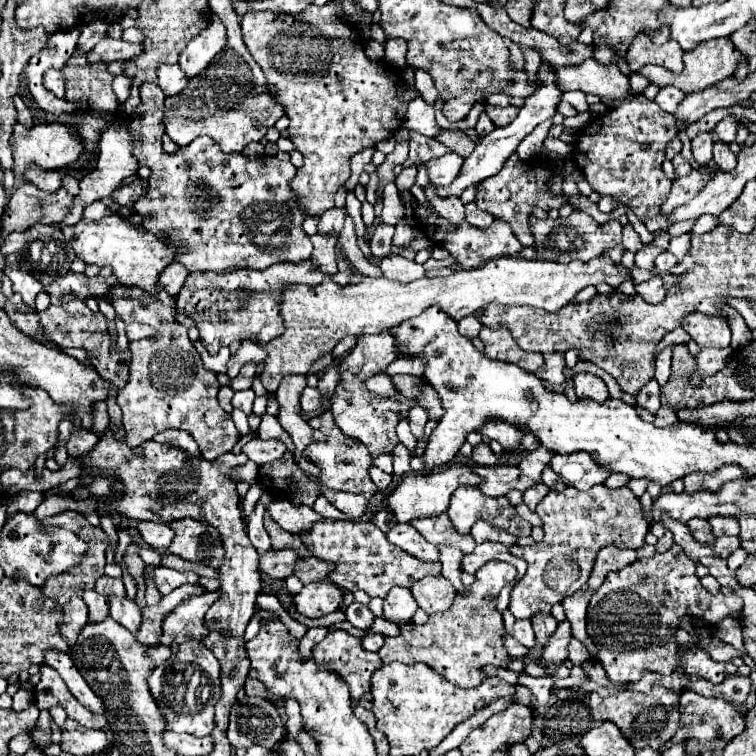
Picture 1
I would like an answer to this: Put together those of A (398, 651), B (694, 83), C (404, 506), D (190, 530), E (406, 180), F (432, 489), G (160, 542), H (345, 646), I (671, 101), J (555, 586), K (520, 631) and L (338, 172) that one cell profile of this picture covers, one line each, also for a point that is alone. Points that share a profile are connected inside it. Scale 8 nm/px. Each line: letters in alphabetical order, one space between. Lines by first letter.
A
B
C F
D
E
G
H
I
J
K
L

